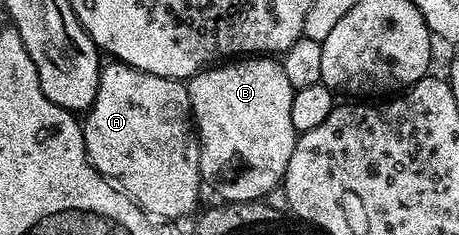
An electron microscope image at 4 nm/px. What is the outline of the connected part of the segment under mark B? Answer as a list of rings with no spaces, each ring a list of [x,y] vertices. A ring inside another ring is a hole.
[[[244,55],[239,59],[228,59],[215,67],[205,67],[193,77],[187,78],[188,94],[192,104],[192,116],[196,123],[196,131],[200,139],[200,176],[205,182],[212,184],[212,189],[217,193],[217,198],[224,201],[258,201],[267,198],[272,188],[279,186],[284,180],[284,172],[290,163],[290,155],[296,146],[298,136],[294,123],[290,123],[290,103],[292,102],[292,89],[290,82],[286,79],[286,71],[283,70],[281,62],[272,55]]]

